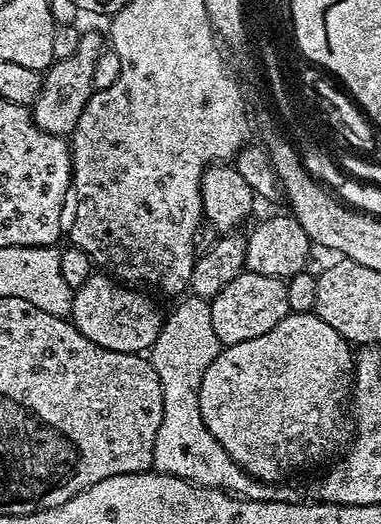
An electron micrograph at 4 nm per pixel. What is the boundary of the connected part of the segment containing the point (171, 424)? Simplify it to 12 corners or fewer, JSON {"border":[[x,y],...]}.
{"border":[[182,298],[147,352],[163,389],[153,467],[239,499],[298,502],[231,461],[199,413],[223,345]]}

